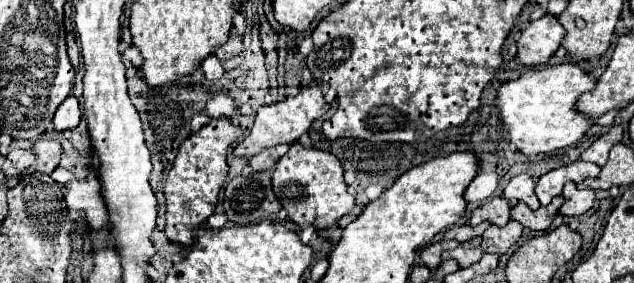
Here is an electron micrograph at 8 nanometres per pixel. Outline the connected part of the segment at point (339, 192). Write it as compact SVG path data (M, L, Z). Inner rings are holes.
M293 143L289 151L279 159L273 171L273 191L287 211L289 221L293 221L299 229L313 225L315 229L333 227L343 215L351 213L355 205L355 197L347 191L343 181L341 161L327 151L305 149L301 143Z

